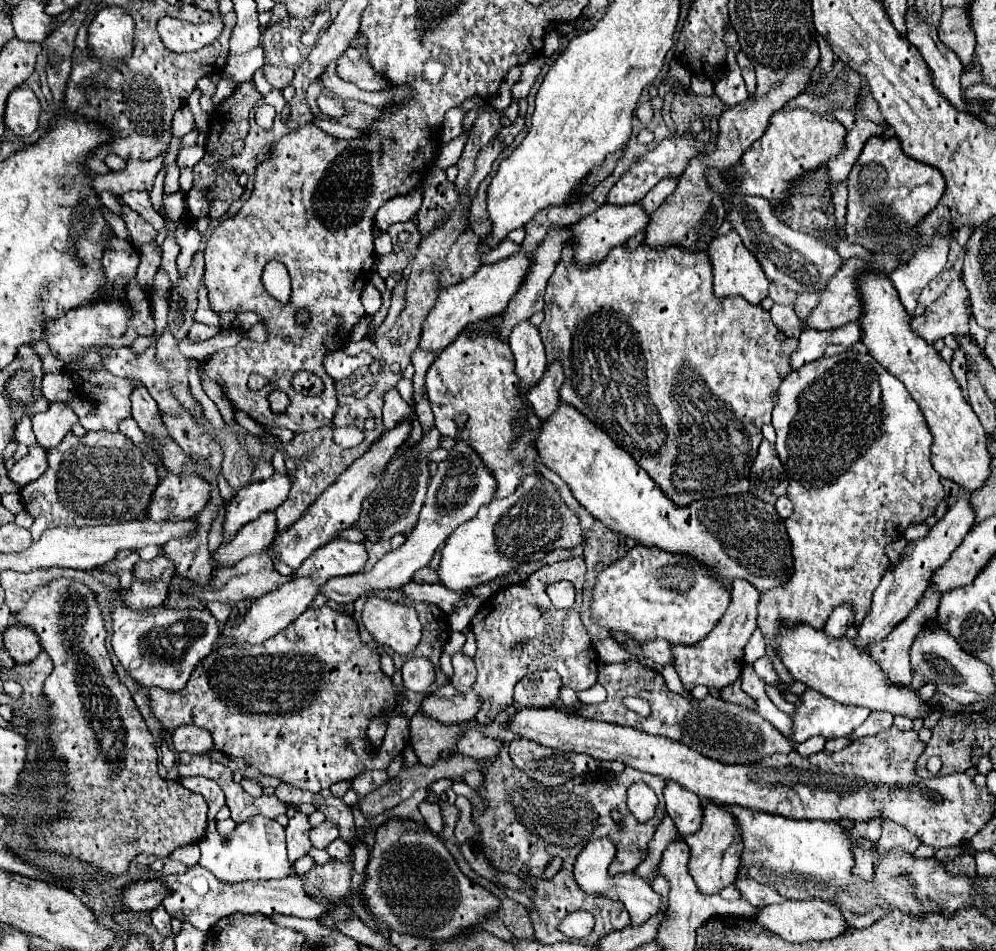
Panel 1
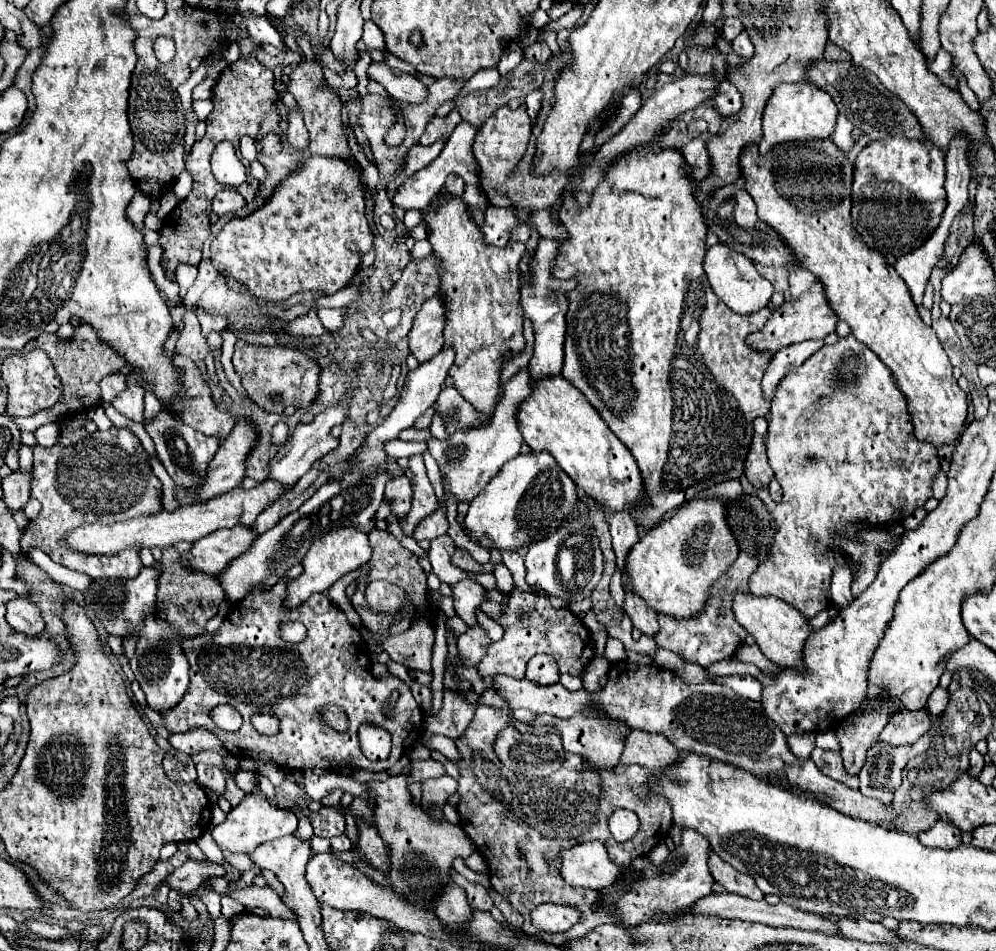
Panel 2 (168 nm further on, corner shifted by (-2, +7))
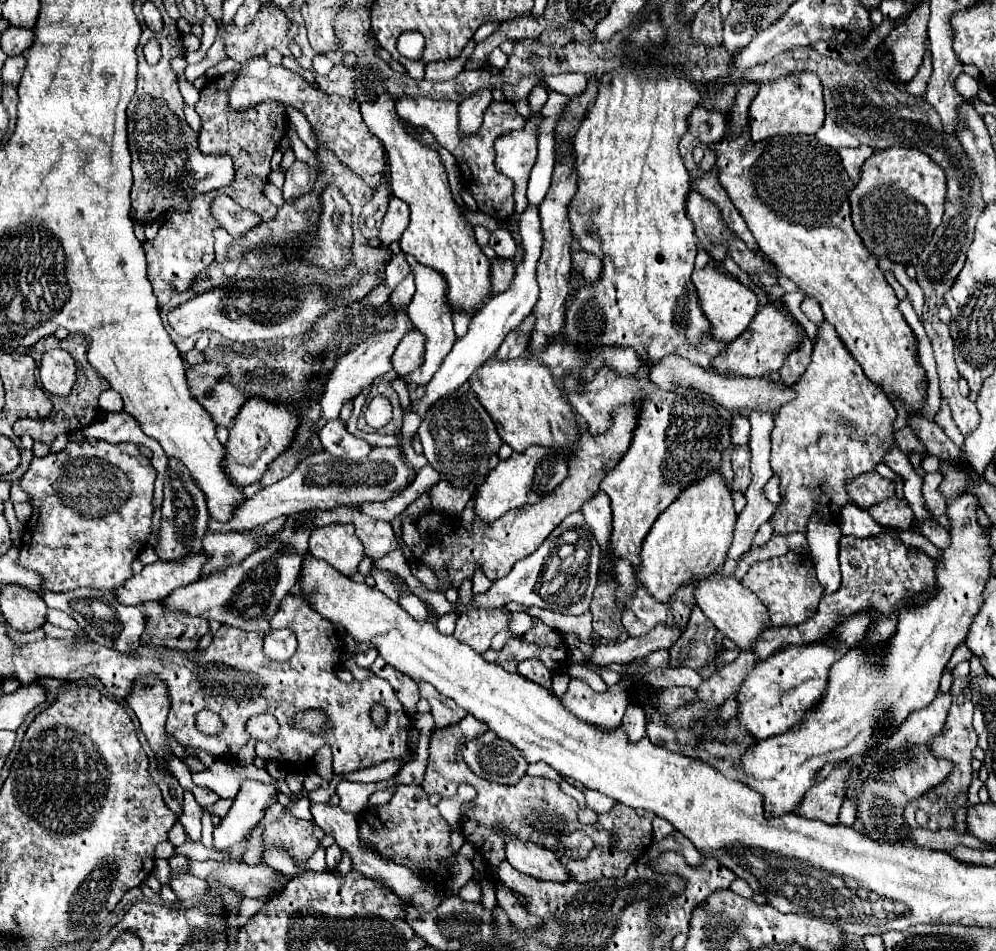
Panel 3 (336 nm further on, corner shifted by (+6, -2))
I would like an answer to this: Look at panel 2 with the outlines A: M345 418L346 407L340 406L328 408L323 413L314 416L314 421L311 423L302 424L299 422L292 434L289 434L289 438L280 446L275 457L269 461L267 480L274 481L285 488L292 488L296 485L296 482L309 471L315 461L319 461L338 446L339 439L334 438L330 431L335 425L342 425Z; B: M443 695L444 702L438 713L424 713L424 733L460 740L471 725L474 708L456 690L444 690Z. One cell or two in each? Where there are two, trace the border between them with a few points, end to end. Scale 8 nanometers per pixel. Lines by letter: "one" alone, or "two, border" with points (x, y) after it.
A: one
B: one

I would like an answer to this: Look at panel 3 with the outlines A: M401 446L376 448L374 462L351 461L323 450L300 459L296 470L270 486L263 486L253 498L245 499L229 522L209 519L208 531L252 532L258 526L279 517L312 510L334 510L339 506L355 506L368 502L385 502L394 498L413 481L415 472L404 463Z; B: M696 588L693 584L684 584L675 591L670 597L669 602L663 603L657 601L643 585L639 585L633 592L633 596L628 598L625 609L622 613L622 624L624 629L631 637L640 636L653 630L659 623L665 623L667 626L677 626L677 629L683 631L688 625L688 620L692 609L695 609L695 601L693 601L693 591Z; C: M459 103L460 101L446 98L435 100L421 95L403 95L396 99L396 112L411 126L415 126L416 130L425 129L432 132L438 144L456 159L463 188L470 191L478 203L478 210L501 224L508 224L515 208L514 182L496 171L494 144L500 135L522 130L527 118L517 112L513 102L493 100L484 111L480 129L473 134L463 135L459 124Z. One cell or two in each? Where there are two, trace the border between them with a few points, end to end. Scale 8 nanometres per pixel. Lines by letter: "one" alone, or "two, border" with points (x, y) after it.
A: one
B: one
C: one

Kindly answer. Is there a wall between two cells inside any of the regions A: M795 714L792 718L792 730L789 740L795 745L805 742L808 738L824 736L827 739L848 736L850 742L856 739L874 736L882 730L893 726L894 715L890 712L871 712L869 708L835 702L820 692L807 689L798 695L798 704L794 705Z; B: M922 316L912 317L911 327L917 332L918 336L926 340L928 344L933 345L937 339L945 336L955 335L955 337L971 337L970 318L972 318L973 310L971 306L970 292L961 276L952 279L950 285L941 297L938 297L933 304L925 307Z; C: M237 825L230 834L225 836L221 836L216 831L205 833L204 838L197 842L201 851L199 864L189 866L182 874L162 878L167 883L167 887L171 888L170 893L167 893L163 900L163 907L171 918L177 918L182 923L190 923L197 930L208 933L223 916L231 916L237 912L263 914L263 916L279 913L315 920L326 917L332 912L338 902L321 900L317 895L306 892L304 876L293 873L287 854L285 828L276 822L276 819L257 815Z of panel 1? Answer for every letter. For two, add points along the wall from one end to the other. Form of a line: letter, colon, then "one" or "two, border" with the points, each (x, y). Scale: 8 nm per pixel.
A: two, border (871, 712), (860, 725), (848, 736)
B: one
C: two, border (199, 865), (211, 871), (224, 882), (280, 878), (290, 872), (292, 873)

